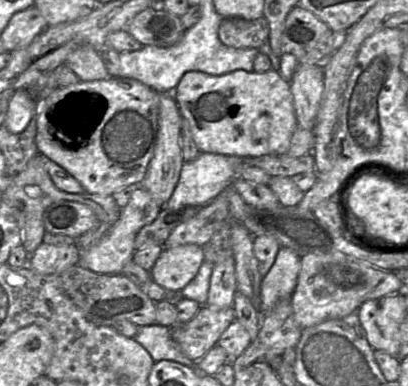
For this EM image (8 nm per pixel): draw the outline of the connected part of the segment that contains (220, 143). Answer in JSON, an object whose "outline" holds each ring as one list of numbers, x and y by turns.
{"outline":[[273,69,262,73,236,70,220,76,189,71,182,76,173,91,173,97,182,118,189,124,195,144,203,153,243,158,286,155,292,135,298,127,290,82]]}

